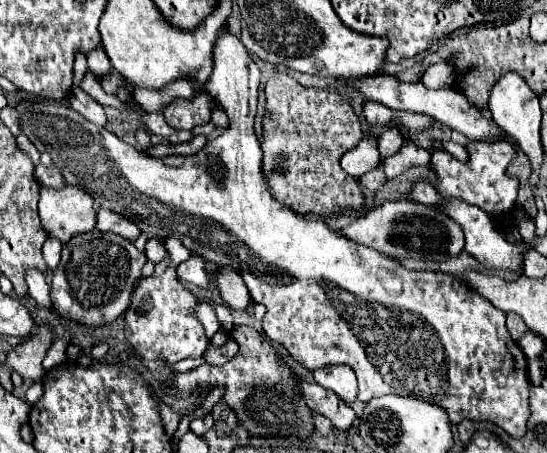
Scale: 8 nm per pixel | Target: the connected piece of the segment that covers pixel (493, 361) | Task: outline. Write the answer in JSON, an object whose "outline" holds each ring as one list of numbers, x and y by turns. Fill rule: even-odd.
{"outline":[[226,31,214,49,214,67,210,73,210,79,205,85,197,85,197,83,189,77,180,78,160,90,148,90,144,88,135,88,133,95,141,108,147,112,160,112,164,107,172,103,176,98,191,99,198,89,202,89,204,93,212,93,212,97,226,109,228,119,230,119,230,127,226,131,222,131,222,135,218,135,214,141,208,141,208,145,204,149,200,149,196,155,184,157,184,155,166,155,166,157,148,157,142,149,132,147,124,141,120,141,114,133,110,133,108,129,102,129,86,119,82,119,82,115,78,111,74,111,68,105,62,103,54,103,54,101,22,101,26,105,26,113,20,115,18,123,20,123,20,131,36,145,36,149,40,153,50,153,52,163,60,169,60,173,64,175,64,181,70,185,78,185,82,187,86,193,90,193,96,201,98,207,108,207,120,215,124,215,126,219,130,219,132,223,136,223,140,227,140,231,146,231,150,237,160,235,160,237,178,237,182,241,182,245,188,251,200,253,204,259,218,263,218,265,232,265,234,269,240,271,244,283,250,289,250,295,256,303,264,303,266,305,266,315,262,319,262,329,266,333,266,337,270,341,276,341,280,345,286,347,286,351,292,355,292,359,296,359,300,365,304,365,306,369,314,371,322,365,350,365,358,377,358,399,360,401,370,401,372,397,382,397,388,393,394,395,402,395,402,397,418,397,420,401,430,401,430,403,438,403,442,405,448,415,450,415,450,423,458,425,460,419,472,419,472,421,492,421,498,427,502,427,506,433,520,437,526,431,526,421,530,415,530,407,528,407,528,371,526,371,526,357,522,353,522,349,518,347,518,343,512,341,510,333,506,331,506,315,500,309,494,309,494,305,490,305,490,301,486,301,482,295,470,291,462,279,458,279,452,273,444,273,444,271,408,271,402,263,398,263,398,259,390,259,380,255,374,249,356,245,354,241,346,239,344,235,332,231,326,227,326,223,322,219,306,219,304,215,296,215,292,209,288,209,286,205,282,205,280,201,276,201,274,197,270,197,268,189,266,189,266,179,260,173,262,169,262,149,260,149,260,141,254,135,254,113,256,113,256,99,258,99,258,85,260,85,260,69,254,63,252,55,248,53,248,49,240,43,238,37,234,37,230,31]]}

